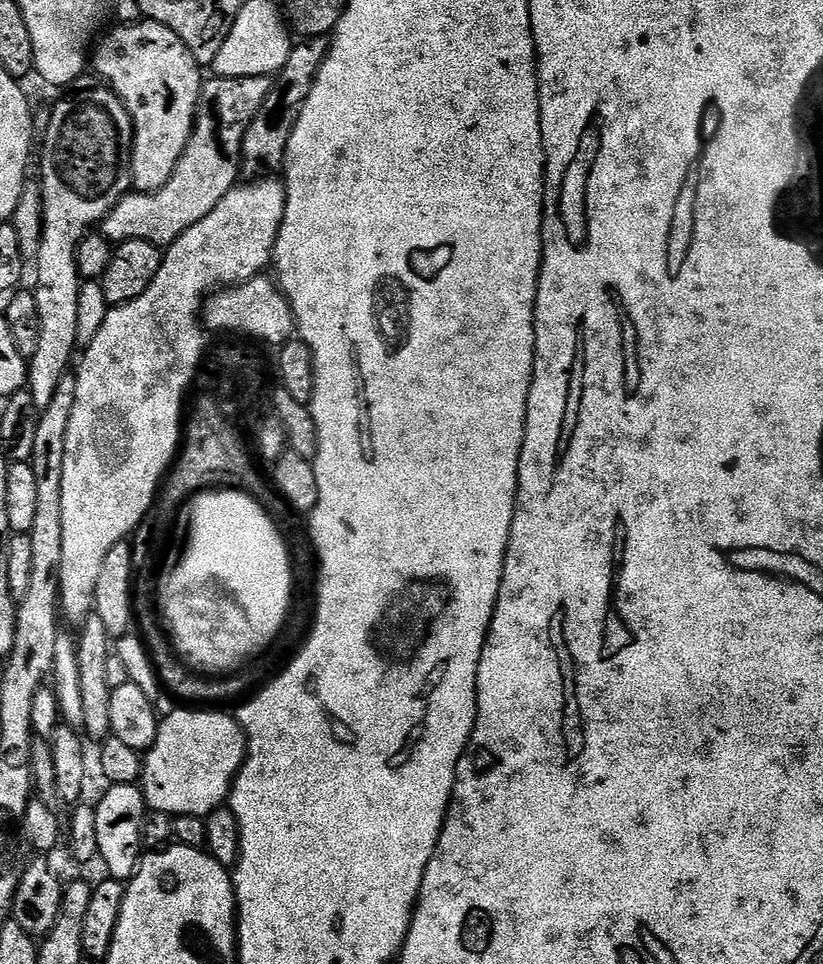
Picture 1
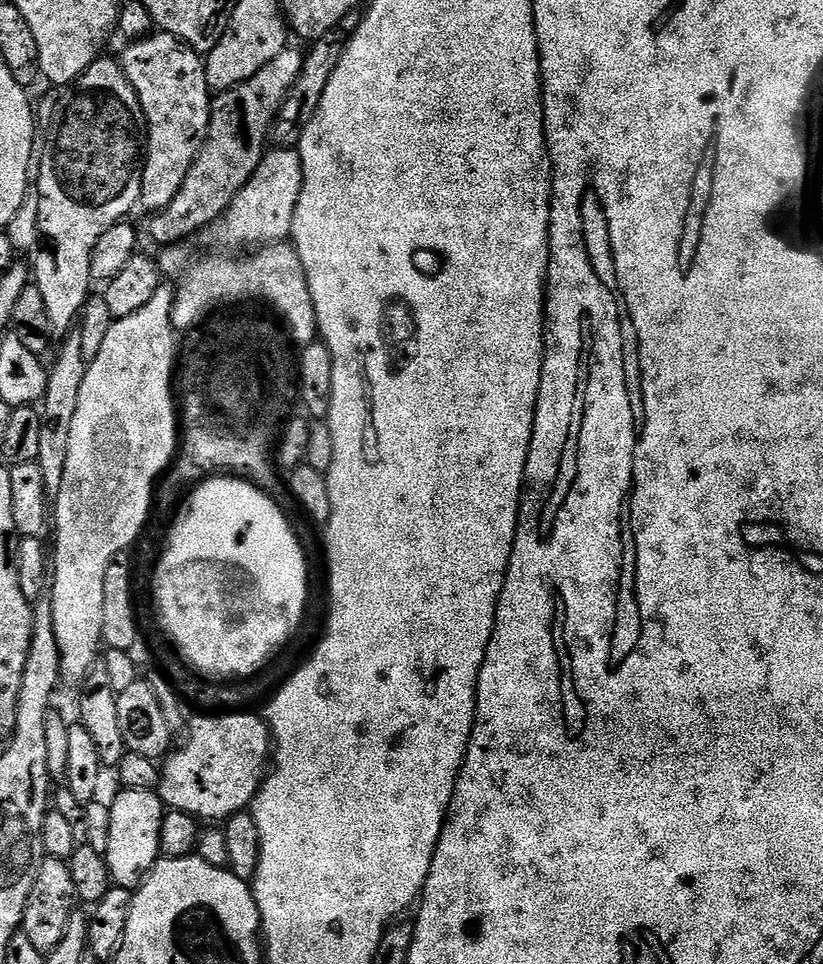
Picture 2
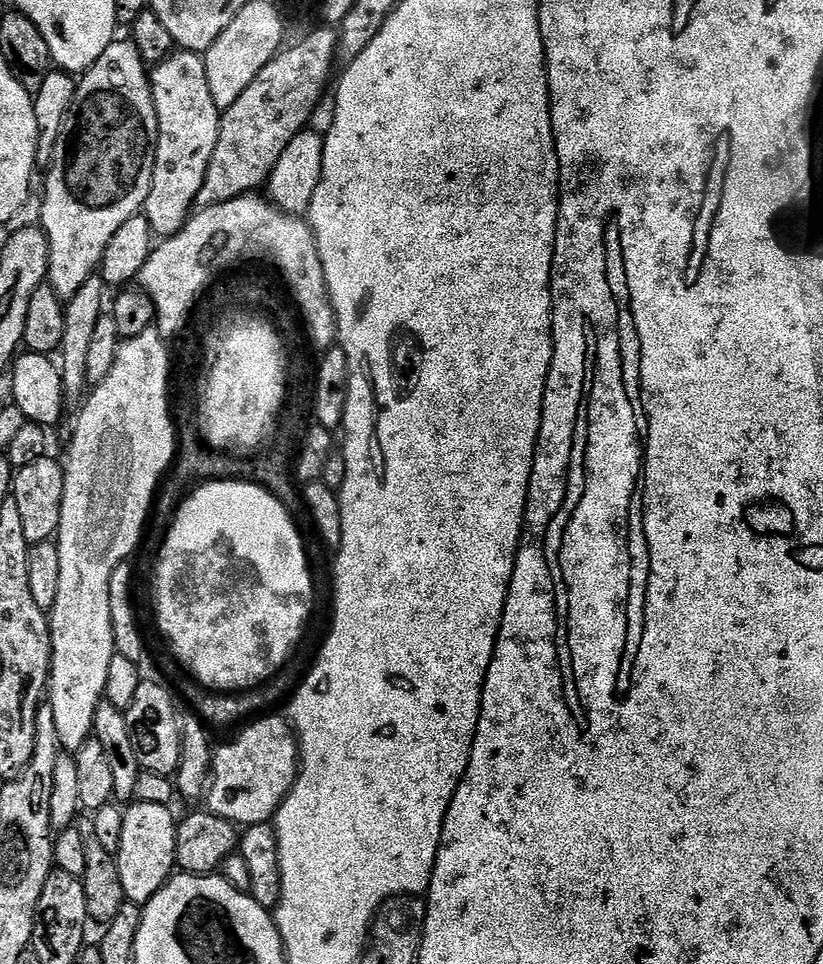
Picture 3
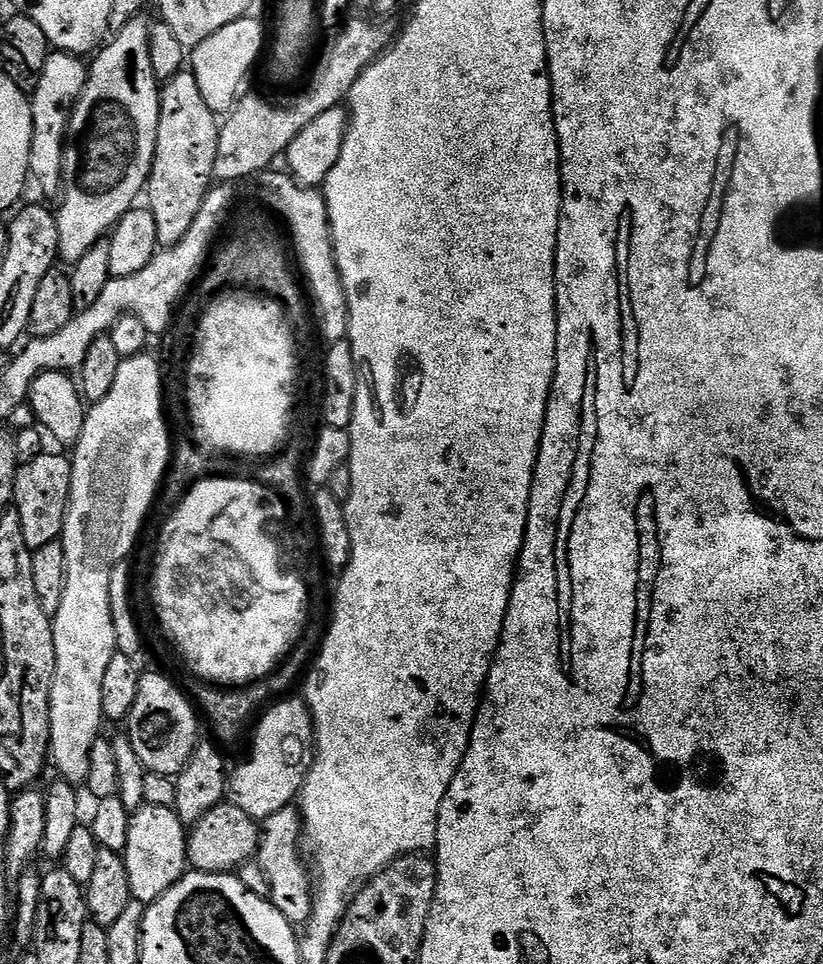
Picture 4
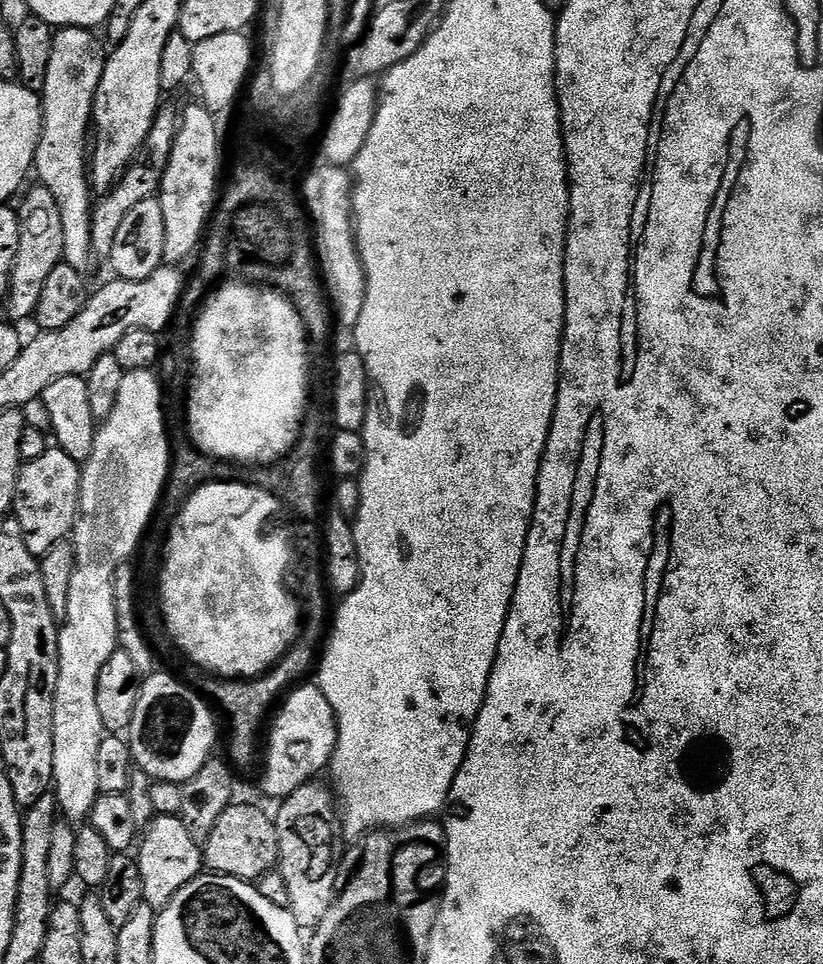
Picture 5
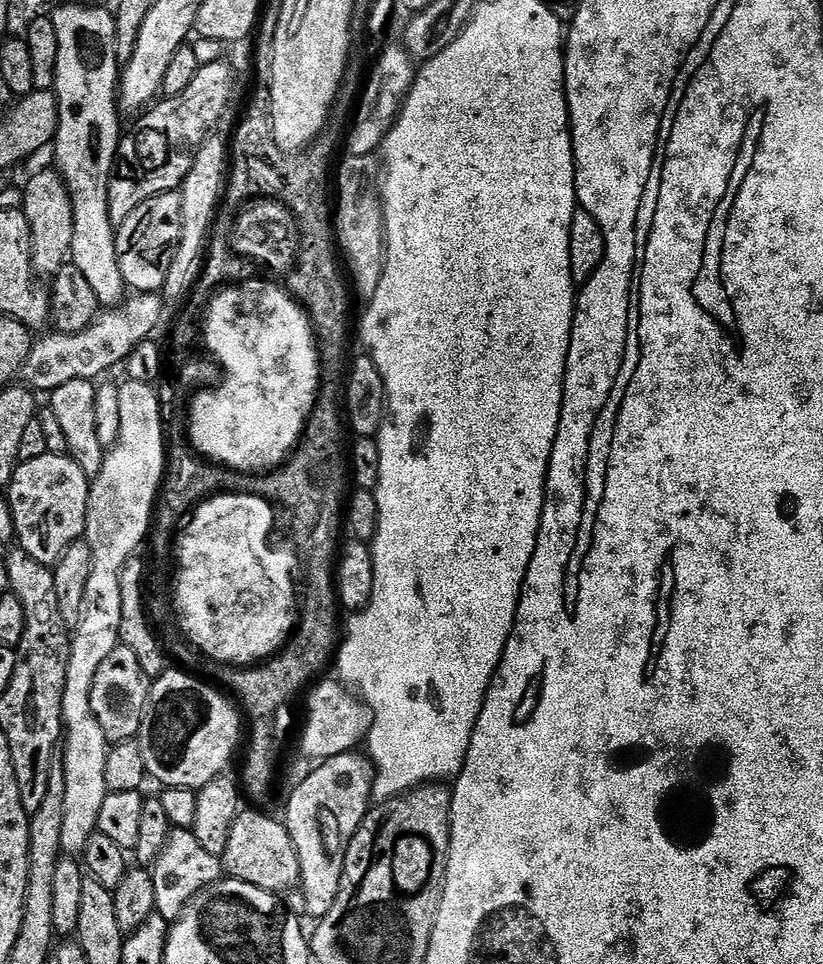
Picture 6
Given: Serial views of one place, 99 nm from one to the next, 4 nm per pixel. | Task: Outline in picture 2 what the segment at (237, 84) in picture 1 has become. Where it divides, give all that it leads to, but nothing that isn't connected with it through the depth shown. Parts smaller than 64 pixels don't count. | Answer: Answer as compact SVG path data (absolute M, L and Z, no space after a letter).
M287 46L281 50L276 58L266 63L249 80L243 81L230 89L221 91L212 101L212 117L208 127L208 136L204 139L202 150L190 166L190 174L186 174L186 182L182 182L182 190L178 190L178 198L170 202L168 208L149 215L148 236L159 246L180 246L191 238L195 232L203 230L207 224L215 225L223 216L224 211L232 205L232 199L246 186L246 182L258 170L261 160L266 155L266 147L270 140L270 133L284 106L284 100L288 97L296 79L300 77L300 71L304 68L305 53L299 52L293 46Z

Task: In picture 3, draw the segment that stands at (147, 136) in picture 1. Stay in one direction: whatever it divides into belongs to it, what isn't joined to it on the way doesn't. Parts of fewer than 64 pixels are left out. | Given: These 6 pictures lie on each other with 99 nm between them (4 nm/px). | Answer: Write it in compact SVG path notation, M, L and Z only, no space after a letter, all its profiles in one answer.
M183 50L173 51L171 56L167 56L162 63L151 69L150 79L154 110L158 118L158 138L156 139L154 174L150 178L150 194L146 194L142 215L147 218L153 233L163 238L178 234L178 230L184 228L185 222L194 211L196 195L206 178L210 158L214 158L214 146L218 146L222 109L214 102L210 84L207 82L203 55Z

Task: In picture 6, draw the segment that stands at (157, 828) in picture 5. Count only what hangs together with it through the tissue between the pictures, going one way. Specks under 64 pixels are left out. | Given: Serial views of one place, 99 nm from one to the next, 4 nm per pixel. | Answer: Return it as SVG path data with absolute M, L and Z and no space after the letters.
M173 828L168 835L162 854L158 854L156 863L150 868L154 882L155 915L166 918L170 922L182 914L182 910L206 886L216 883L222 876L221 857L209 854L194 838L192 831L186 828Z

